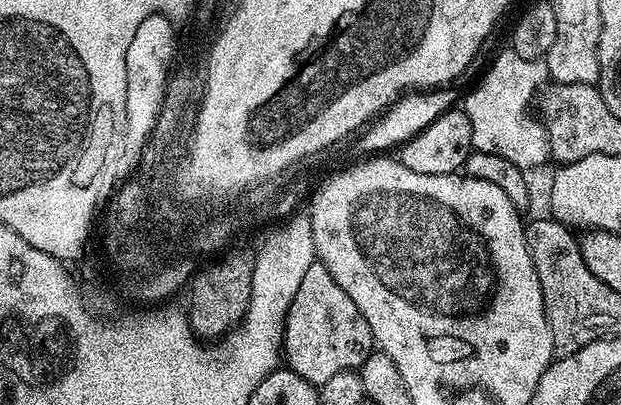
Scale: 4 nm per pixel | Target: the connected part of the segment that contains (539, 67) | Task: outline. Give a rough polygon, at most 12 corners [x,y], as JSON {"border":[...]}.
{"border":[[509,48],[463,109],[473,148],[522,170],[550,159],[527,116],[550,74]]}

